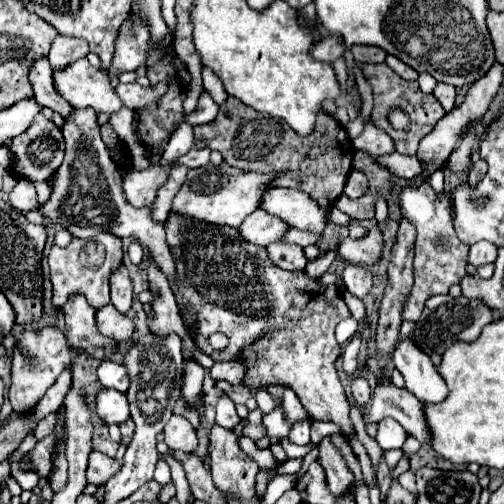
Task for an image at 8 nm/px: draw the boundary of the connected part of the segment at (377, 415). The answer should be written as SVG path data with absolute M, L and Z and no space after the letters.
M392 382L378 384L372 396L370 412L364 414L366 424L378 424L384 418L398 420L404 430L410 430L420 442L430 442L432 434L424 416L424 408L406 388L396 388Z

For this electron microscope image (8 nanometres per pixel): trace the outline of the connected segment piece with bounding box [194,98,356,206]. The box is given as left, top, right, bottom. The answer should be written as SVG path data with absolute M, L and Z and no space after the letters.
M228 98L220 106L214 122L194 128L194 142L200 140L206 140L210 150L218 150L224 160L236 168L248 172L280 172L280 178L276 178L274 186L308 192L318 204L324 206L332 206L342 196L356 152L344 126L324 112L320 112L312 136L300 140L300 136L296 136L296 132L292 132L284 120L256 112L236 98Z

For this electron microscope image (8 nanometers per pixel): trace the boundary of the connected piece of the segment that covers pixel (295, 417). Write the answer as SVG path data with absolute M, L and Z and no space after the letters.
M284 390L284 398L282 398L282 406L284 406L284 416L288 422L300 422L300 420L312 420L312 416L308 414L308 410L300 404L298 396L292 390Z

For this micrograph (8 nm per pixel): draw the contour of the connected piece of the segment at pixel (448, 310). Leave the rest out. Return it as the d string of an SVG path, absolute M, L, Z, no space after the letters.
M448 294L446 296L432 296L426 306L424 306L424 312L420 316L420 320L416 322L416 330L412 334L410 340L414 340L414 344L426 352L428 356L430 354L444 354L444 350L448 348L448 344L454 344L454 342L472 342L478 338L480 330L490 324L492 320L496 320L498 314L494 314L490 308L484 308L484 304L480 304L478 300L468 300L464 296L458 296L458 298L450 298Z

